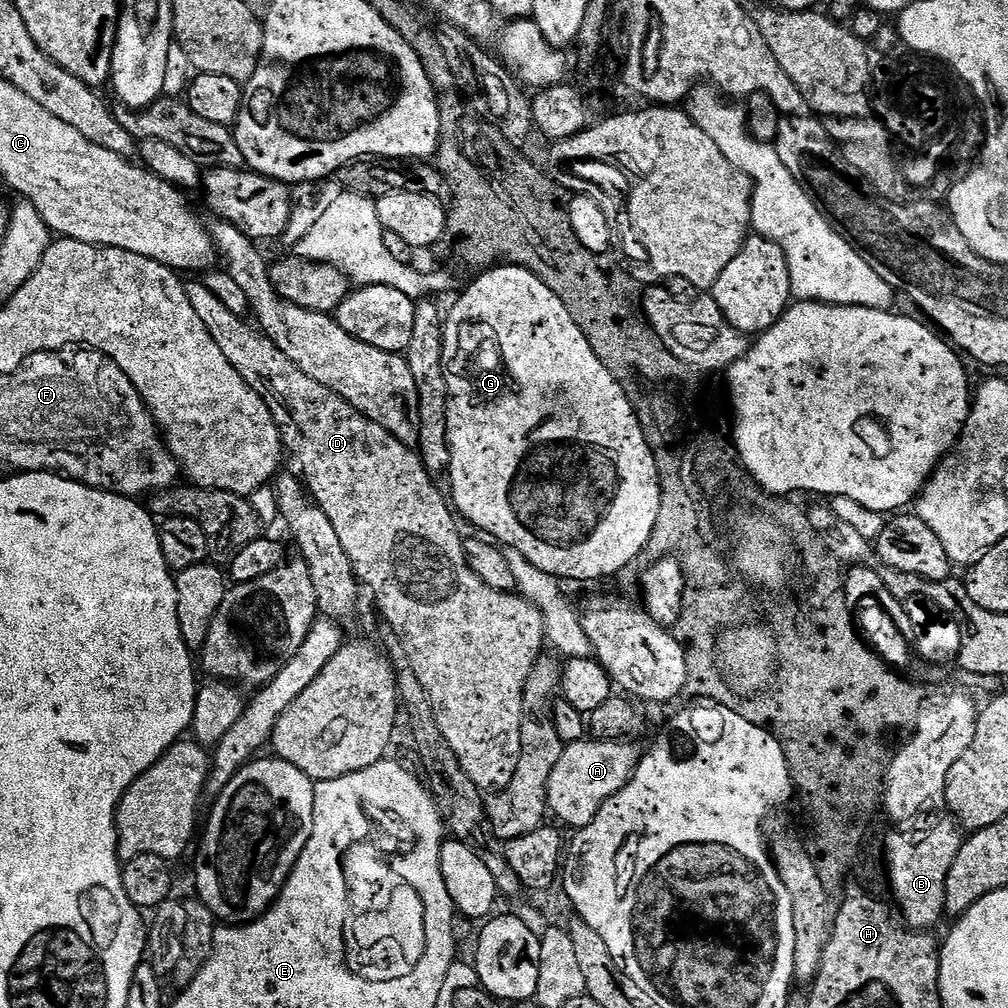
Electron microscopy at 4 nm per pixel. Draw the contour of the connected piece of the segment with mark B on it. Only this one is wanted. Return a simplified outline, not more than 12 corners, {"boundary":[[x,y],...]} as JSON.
{"boundary":[[951,819],[887,849],[903,923],[945,919],[946,874],[962,843]]}

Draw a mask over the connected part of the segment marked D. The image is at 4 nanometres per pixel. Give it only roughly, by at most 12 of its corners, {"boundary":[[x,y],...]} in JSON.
{"boundary":[[199,279],[470,782],[518,770],[544,615],[416,448]]}

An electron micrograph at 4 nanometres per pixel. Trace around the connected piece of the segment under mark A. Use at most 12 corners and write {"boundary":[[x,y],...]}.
{"boundary":[[572,740],[548,779],[551,815],[586,827],[634,774],[623,740]]}

